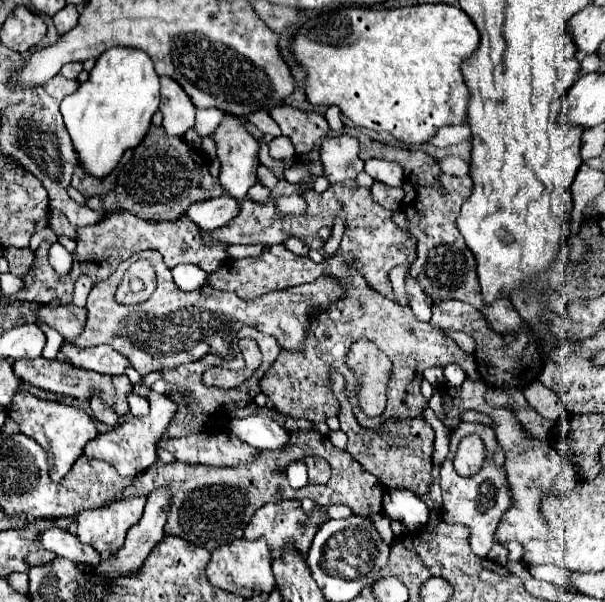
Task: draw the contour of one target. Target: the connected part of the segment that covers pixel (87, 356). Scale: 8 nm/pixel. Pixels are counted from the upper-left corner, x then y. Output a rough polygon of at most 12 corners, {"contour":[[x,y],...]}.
{"contour":[[64,341],[60,355],[82,369],[120,375],[128,359],[108,345],[76,349]]}

